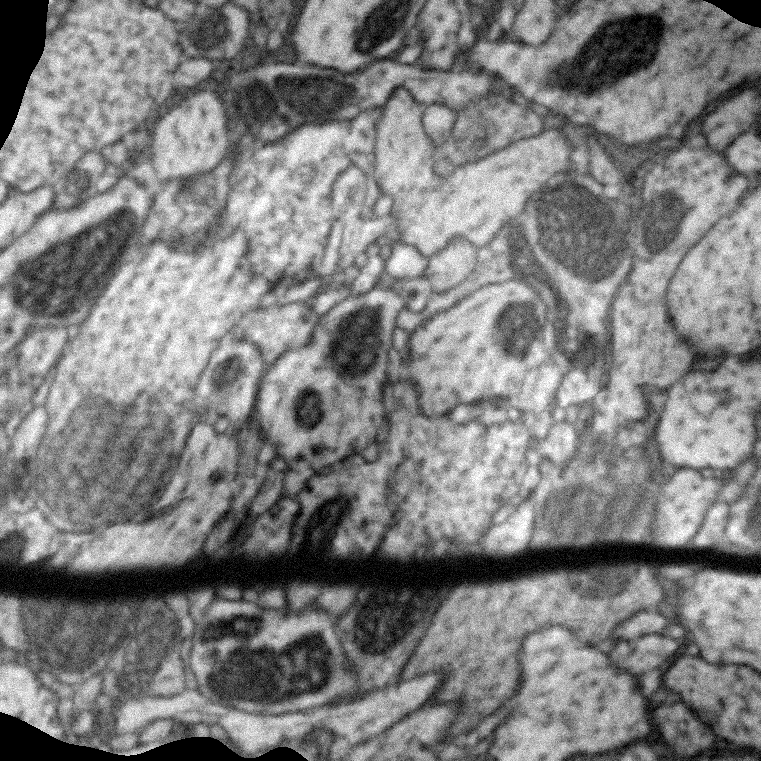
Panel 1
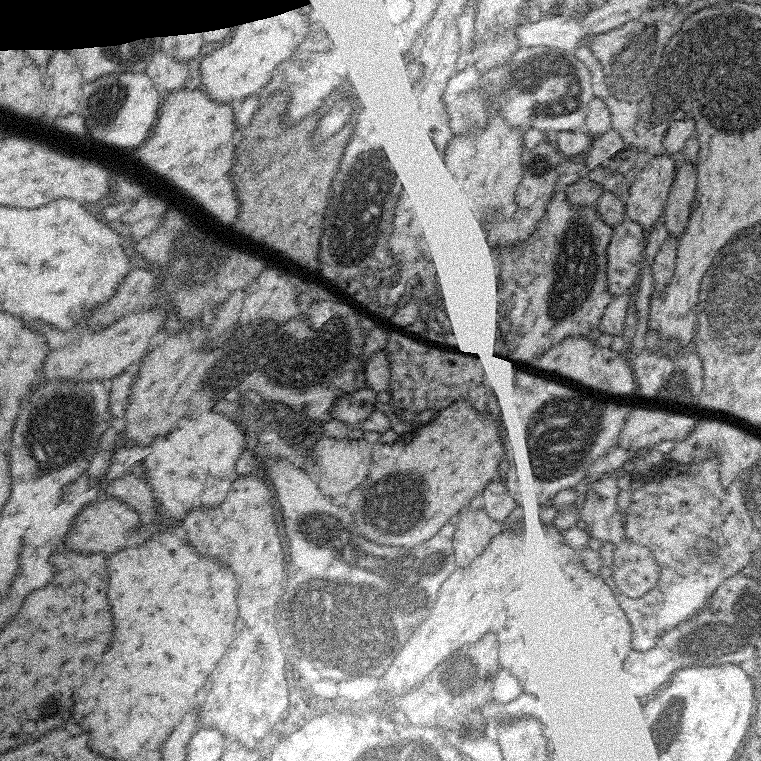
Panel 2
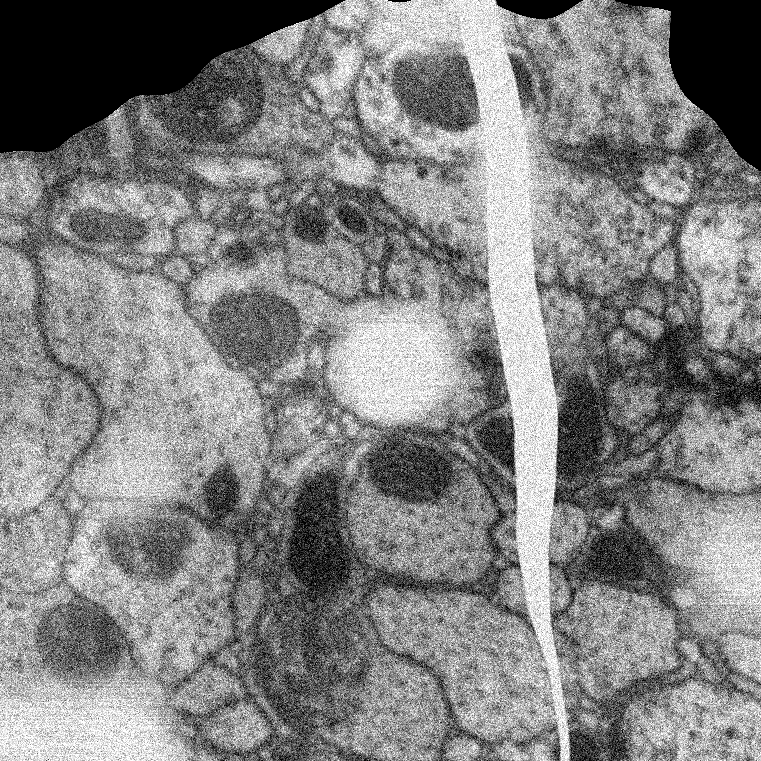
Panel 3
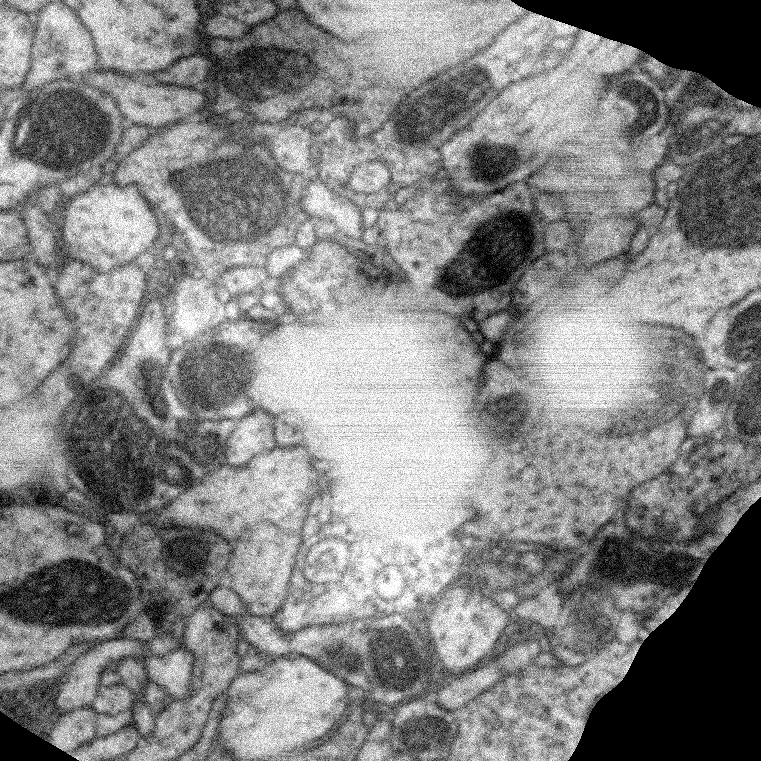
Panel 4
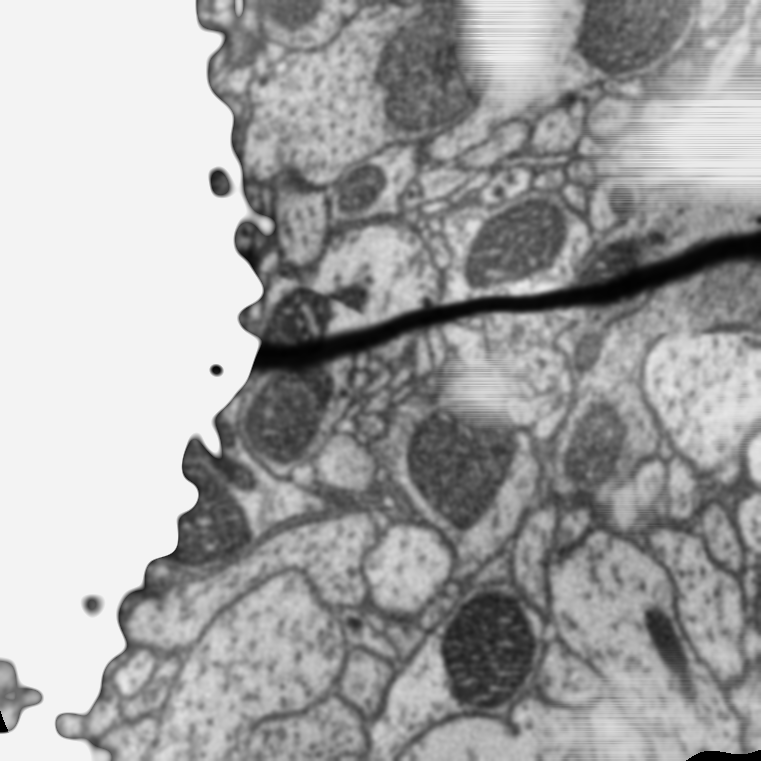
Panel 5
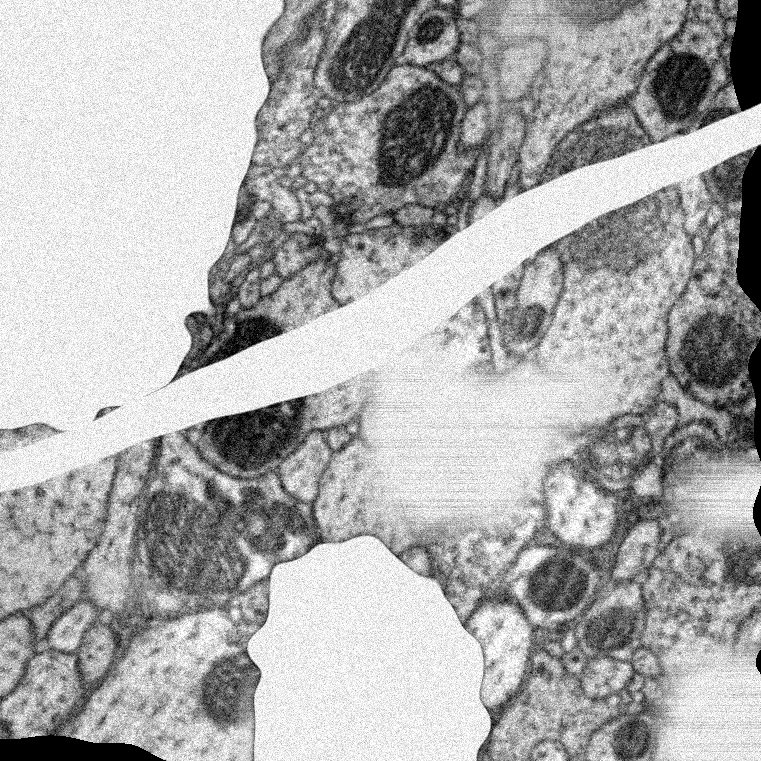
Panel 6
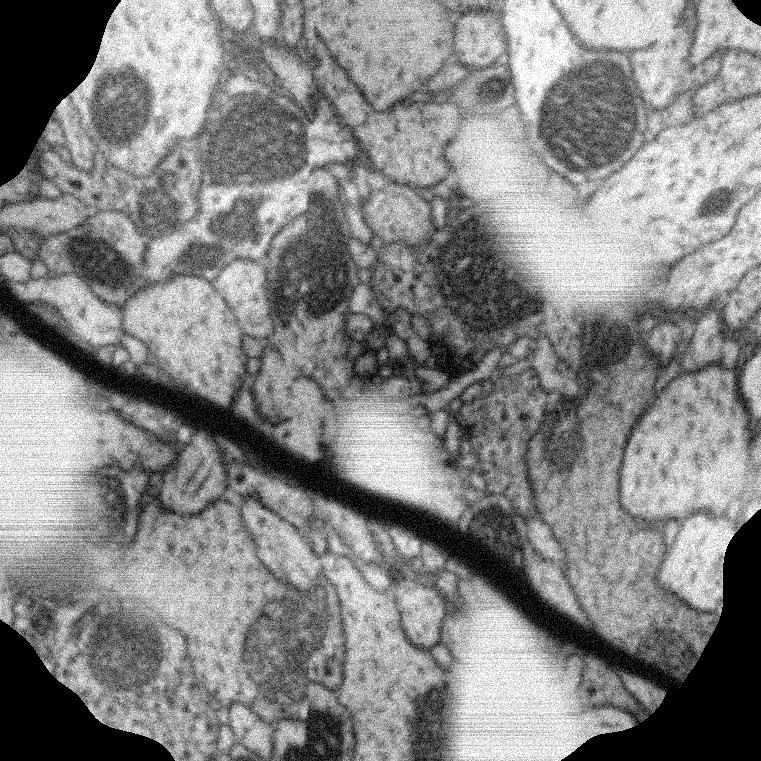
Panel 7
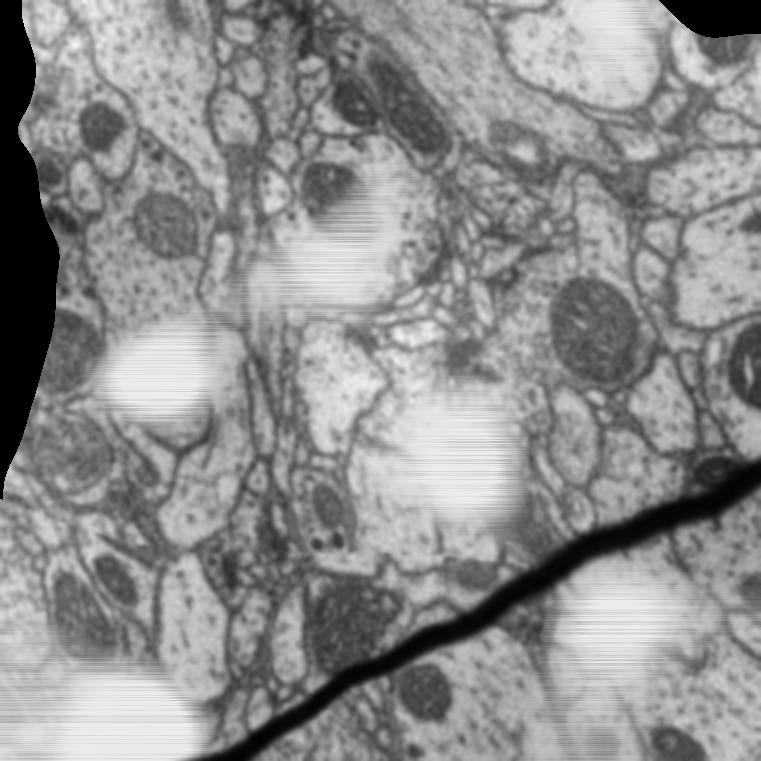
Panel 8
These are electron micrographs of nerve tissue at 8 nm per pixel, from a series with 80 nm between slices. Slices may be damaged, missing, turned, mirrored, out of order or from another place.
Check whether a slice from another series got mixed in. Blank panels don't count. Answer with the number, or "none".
3

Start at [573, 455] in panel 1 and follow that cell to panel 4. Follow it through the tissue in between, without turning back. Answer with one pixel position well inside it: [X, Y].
[237, 281]

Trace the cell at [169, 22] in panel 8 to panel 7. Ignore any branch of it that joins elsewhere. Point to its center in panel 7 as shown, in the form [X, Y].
[419, 735]

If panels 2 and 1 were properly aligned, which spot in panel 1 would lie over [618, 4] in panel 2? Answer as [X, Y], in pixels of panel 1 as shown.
[141, 717]

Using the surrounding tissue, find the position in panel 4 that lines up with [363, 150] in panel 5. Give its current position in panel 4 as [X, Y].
[547, 421]

